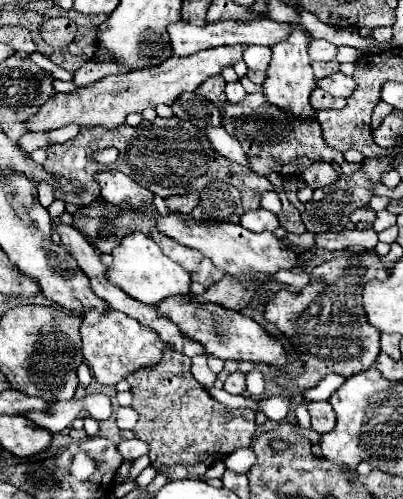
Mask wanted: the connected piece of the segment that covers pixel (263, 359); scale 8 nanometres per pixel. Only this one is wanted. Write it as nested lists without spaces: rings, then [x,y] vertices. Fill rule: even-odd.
[[[171,298],[159,304],[159,312],[169,316],[179,330],[191,340],[199,342],[209,356],[217,356],[223,360],[249,360],[257,364],[269,366],[285,366],[289,356],[283,348],[283,342],[271,336],[265,328],[261,328],[253,318],[241,312],[227,312],[225,308],[215,308],[215,304],[191,304],[189,298]]]

